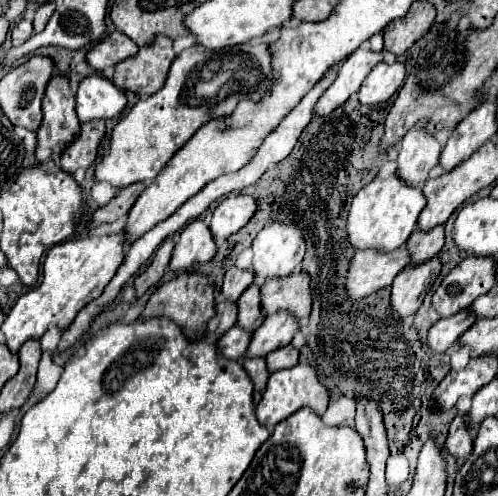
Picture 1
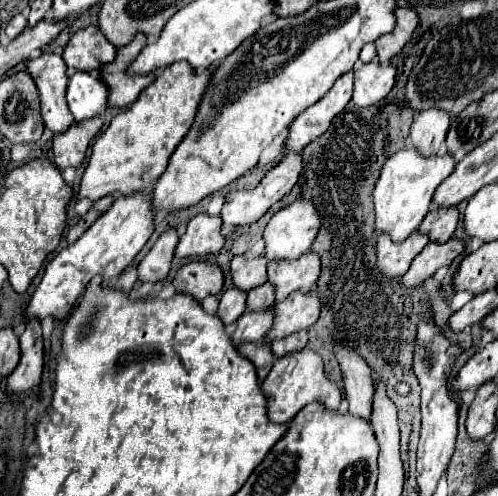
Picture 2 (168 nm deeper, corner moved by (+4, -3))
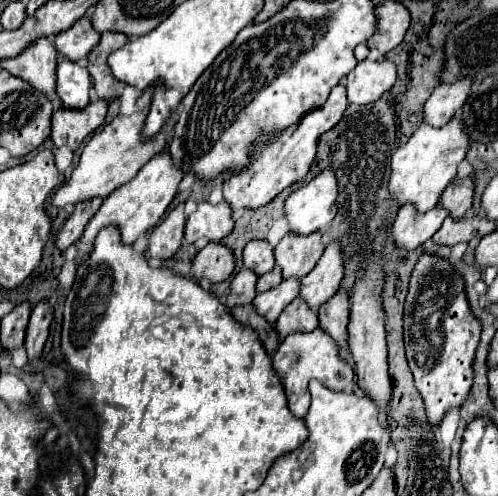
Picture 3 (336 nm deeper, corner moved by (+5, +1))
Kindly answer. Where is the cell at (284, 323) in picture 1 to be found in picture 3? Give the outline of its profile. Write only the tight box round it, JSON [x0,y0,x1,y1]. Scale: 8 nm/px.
[299,241,343,309]

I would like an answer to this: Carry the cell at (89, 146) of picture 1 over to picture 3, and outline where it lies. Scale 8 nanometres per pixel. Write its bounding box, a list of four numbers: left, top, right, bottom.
[51,99,107,149]

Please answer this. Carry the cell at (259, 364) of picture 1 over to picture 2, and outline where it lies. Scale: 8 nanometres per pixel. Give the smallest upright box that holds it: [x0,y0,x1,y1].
[238,343,274,383]

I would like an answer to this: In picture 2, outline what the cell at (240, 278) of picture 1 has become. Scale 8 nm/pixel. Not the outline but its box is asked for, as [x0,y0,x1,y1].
[230,255,266,291]

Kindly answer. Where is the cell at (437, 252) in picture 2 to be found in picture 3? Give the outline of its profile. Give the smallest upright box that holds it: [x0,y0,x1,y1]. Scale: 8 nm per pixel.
[433,217,479,245]

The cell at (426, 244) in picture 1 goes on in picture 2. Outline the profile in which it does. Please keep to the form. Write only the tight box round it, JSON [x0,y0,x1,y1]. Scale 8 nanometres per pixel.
[418,207,458,243]

